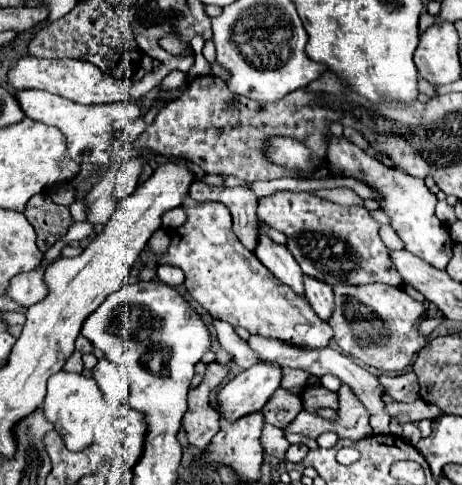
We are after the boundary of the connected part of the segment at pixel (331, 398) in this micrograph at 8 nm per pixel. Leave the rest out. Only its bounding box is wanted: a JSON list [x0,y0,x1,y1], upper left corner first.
[301,384,339,414]

